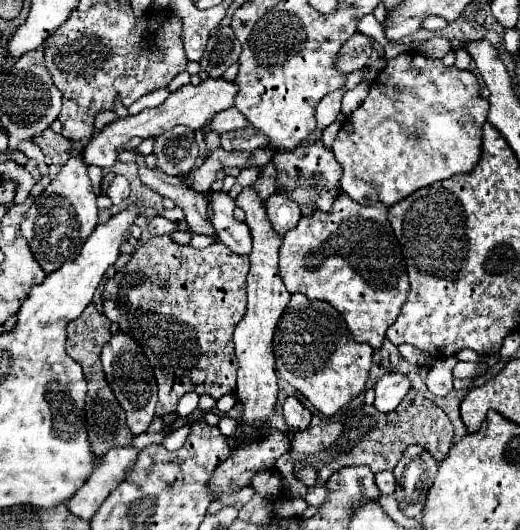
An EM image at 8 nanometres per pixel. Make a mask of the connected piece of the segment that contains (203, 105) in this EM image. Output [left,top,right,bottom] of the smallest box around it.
[83,78,237,168]

